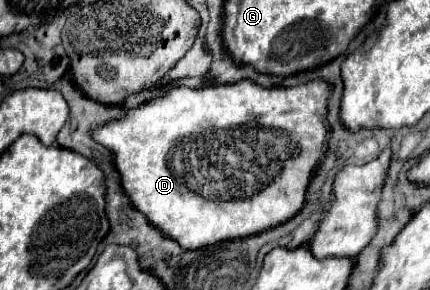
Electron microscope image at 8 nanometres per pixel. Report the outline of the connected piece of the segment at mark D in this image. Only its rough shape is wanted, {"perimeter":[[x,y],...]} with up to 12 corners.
{"perimeter":[[324,81],[174,87],[102,123],[132,207],[196,249],[300,211]]}

